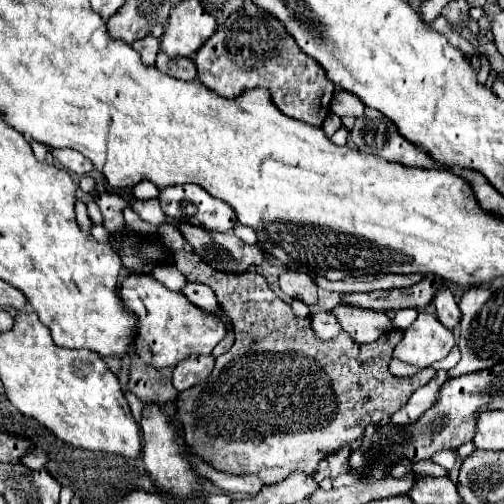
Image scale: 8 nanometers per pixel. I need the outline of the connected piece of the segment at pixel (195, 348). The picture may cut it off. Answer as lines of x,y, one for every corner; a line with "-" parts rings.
129,275
121,283
121,301
129,313
137,317
135,353
149,367
175,367
191,355
211,355
213,347
225,337
225,323
211,313
199,311
183,299
181,293
167,289
149,275

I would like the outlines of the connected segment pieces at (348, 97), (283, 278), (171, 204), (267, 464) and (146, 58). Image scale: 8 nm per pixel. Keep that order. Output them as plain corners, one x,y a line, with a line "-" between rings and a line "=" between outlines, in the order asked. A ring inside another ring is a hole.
339,91
333,95
333,101
331,101
331,111
339,117
345,117
345,115
351,115
351,117
361,117
363,115
363,101
349,93
349,91
=
283,271
279,275
279,287
285,295
299,299
307,305
317,303
317,285
307,273
295,273
295,271
=
195,185
187,187
165,187
159,193
161,209
167,217
179,219
181,223
191,223
207,231
227,233
235,223
235,211
219,199
211,199
207,191
=
193,251
175,253
175,267
187,277
187,281
207,283
215,291
219,307
231,319
237,335
235,345
215,359
215,367
207,383
197,383
191,389
181,391
175,401
187,445
195,455
223,473
257,475
265,485
277,483
297,469
313,473
323,457
359,439
369,423
377,425
383,419
389,419
407,403
415,389
435,375
433,367
427,367
413,377
395,377
389,371
393,349
403,335
401,331
387,333
369,345
351,341
345,331
323,343
315,339
309,319
295,317
291,307
271,291
263,275
255,271
241,275
215,271
=
147,35
139,41
133,43
133,49
137,49
143,57
143,63
147,65
153,65
155,63
155,55
159,53
159,39
155,39
153,35

